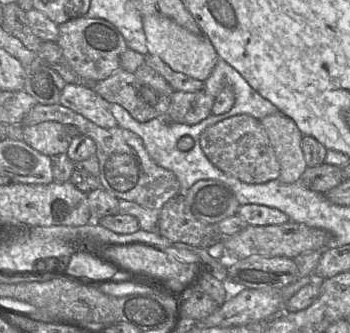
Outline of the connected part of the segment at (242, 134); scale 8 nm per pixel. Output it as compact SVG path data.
M239 114L208 127L200 136L208 160L229 176L247 184L262 184L278 179L280 164L269 138L256 118Z

